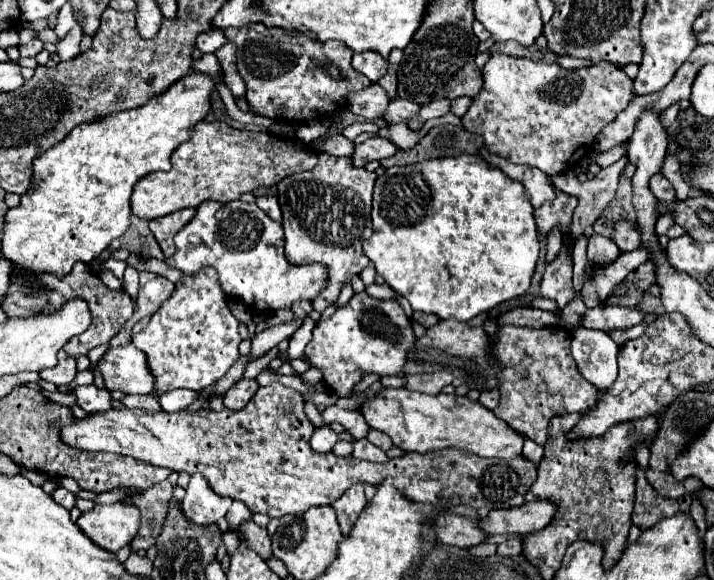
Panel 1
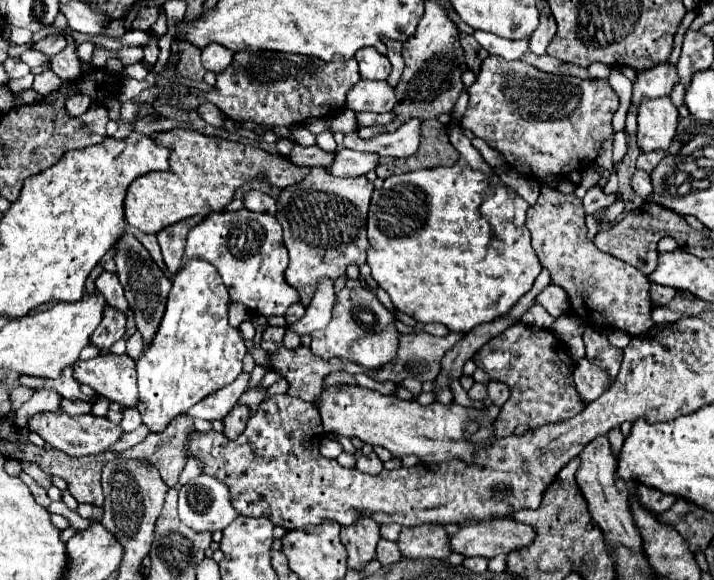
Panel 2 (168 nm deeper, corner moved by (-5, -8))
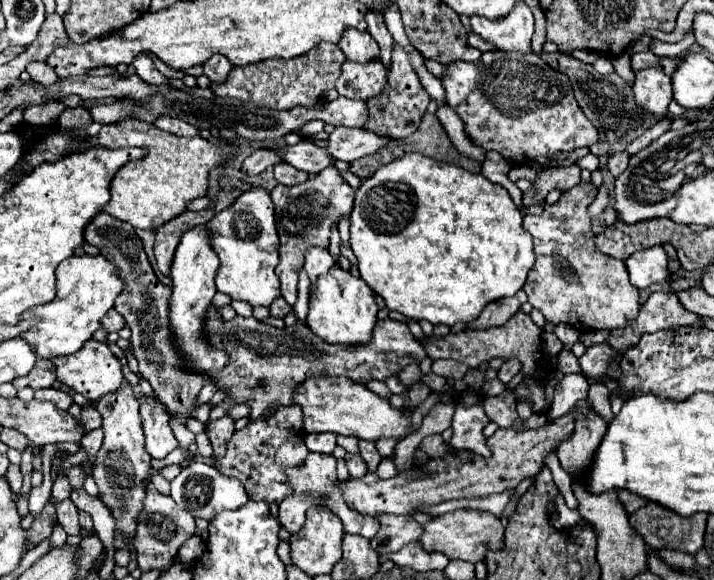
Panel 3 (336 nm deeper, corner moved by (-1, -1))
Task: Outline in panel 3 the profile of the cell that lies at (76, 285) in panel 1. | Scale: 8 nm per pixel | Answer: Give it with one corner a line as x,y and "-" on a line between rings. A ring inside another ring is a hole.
113,308
103,316
103,320
101,320
101,328
105,330
105,332
119,332
121,328
123,328
123,324
125,324
125,320
123,320
123,316
119,314
119,312
115,312

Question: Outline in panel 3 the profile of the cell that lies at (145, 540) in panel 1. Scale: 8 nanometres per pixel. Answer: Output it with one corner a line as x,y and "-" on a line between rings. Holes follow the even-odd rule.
125,382
121,388
117,388
117,392
99,398
97,410
103,416
105,440
95,456
91,476
99,486
99,500
109,508
109,512
115,518
115,530
121,532
125,548
131,548
139,526
141,508
145,502
145,486
151,476
151,456
145,450
145,434
141,428
139,404
133,396
133,390

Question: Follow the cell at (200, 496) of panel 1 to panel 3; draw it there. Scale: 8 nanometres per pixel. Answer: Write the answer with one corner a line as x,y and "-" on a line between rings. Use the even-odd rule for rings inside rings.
195,462
181,470
181,474
171,482
171,498
177,502
179,508
191,512
195,518
205,518
205,520
213,520
217,514
225,510
237,510
249,500
239,480
223,476
215,466
205,462

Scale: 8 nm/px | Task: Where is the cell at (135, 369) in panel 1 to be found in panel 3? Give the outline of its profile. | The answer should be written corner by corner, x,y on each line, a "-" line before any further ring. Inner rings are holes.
87,340
85,346
79,352
75,352
71,356
57,356
57,360
53,360
53,362
57,366
57,380
63,382
65,386
69,386
71,390
83,394
89,400
99,400
101,396
105,396
109,392
115,392
125,382
121,362
109,350
109,346
105,342

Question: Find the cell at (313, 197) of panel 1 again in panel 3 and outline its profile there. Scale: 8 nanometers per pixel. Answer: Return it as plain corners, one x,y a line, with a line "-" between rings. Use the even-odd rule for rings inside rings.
325,168
315,176
309,176
305,182
295,186
281,186
277,184
271,192
273,204
275,204
275,222
277,232
281,238
279,246
279,264
275,268
279,280
281,280
281,296
293,306
297,302
297,284
299,284
299,270
305,262
307,248
323,248
329,250
329,236
331,228
341,222
341,218
349,218
353,212
355,202
353,188
337,168

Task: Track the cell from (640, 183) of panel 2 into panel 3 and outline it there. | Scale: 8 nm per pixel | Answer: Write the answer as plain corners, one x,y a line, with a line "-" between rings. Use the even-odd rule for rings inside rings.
615,152
609,156
609,170
613,176
621,176
629,166
629,154
627,152

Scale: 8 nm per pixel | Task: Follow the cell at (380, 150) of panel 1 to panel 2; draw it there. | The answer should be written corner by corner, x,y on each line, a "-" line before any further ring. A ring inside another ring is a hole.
337,147
337,151
333,153
333,163
325,169
329,169
331,175
337,175
337,177
359,177
375,169
377,161
379,161
377,155
347,151
345,147

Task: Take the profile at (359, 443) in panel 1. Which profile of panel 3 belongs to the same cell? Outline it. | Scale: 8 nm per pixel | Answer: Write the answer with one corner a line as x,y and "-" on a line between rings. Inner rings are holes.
347,454
345,460
351,476
363,476
367,472
367,462
361,458
361,454

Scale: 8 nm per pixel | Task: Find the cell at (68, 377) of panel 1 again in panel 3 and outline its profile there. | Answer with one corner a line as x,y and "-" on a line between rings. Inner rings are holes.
37,364
29,374
25,374
25,376
21,376
21,378
17,378
17,380
13,380
13,386
17,388
17,390
21,390
21,388
25,388
25,386
31,386
31,388
49,388
49,386
53,386
55,384
55,380
57,380
57,376
55,376
55,372
53,372
55,368
53,366
45,366
45,364

